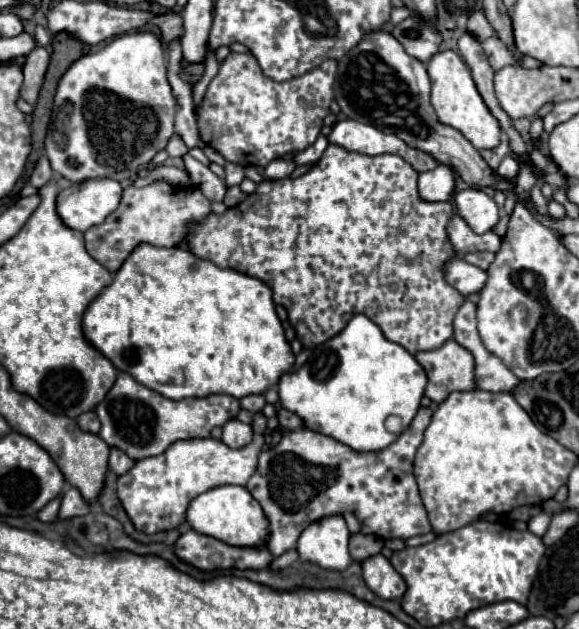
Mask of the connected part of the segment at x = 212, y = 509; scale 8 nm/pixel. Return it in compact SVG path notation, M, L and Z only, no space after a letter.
M218 486L200 494L188 506L186 520L196 532L204 532L206 536L222 540L230 546L258 548L264 546L270 536L268 516L244 486Z

